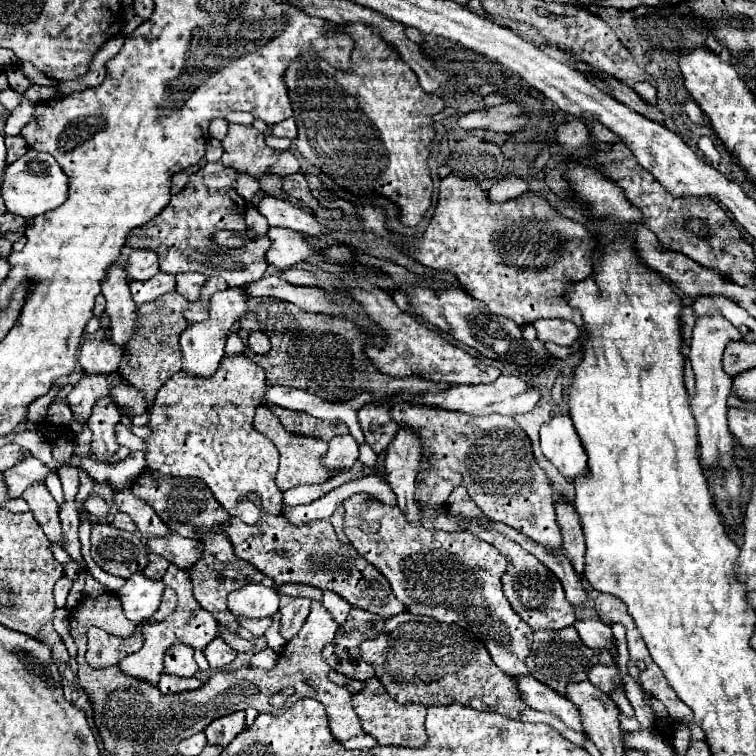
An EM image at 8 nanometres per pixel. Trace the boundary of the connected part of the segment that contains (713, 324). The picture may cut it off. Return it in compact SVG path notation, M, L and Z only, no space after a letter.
M708 313L696 319L692 341L690 341L690 361L696 373L696 395L690 401L692 415L698 423L698 443L700 443L700 457L706 463L706 473L710 479L710 487L714 491L716 507L722 513L724 521L728 521L728 533L734 539L734 521L740 519L738 501L740 501L740 471L732 465L732 433L728 429L726 413L728 405L726 399L732 391L732 377L722 369L722 353L730 341L742 339L740 331L722 315L722 313Z

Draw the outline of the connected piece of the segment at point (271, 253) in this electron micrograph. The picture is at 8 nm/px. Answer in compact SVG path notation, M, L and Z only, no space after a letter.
M270 227L268 237L272 241L272 247L268 249L266 259L276 269L290 269L300 261L306 261L314 251L314 247L306 241L308 235L292 229Z

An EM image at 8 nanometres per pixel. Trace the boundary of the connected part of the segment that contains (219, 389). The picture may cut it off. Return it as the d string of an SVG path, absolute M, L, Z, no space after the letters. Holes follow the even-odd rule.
M244 353L234 357L224 357L220 369L212 377L188 377L184 371L174 373L164 387L160 387L154 405L150 407L148 427L152 435L146 443L146 467L172 477L196 477L202 479L216 501L234 517L240 517L244 523L254 525L260 519L262 511L282 513L282 491L276 487L276 471L278 471L278 449L270 439L262 437L252 429L252 419L256 407L262 403L266 393L266 377L264 369L248 359ZM248 495L256 495L260 505L248 501Z

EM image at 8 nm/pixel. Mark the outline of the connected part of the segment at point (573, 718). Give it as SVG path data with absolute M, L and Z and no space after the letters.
M532 675L516 677L514 683L520 691L520 699L528 707L532 707L536 711L550 711L550 713L558 715L570 729L584 731L578 709L566 697L560 697L554 689L550 689L548 685L536 681Z

